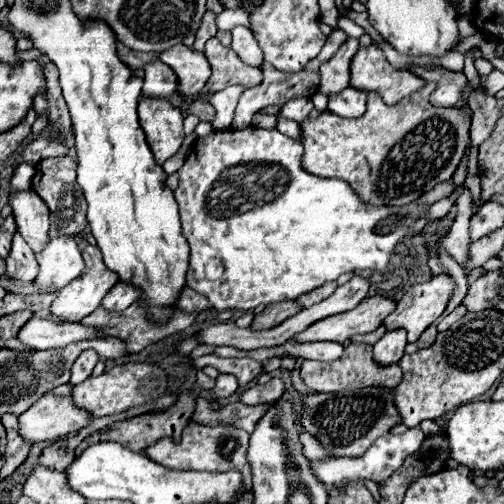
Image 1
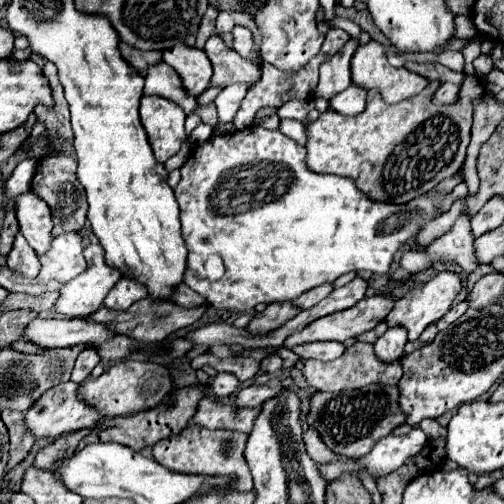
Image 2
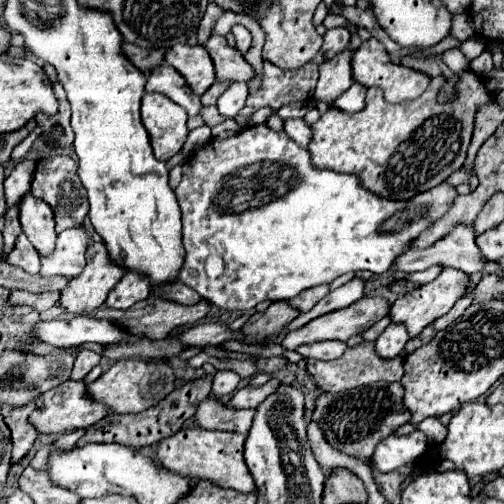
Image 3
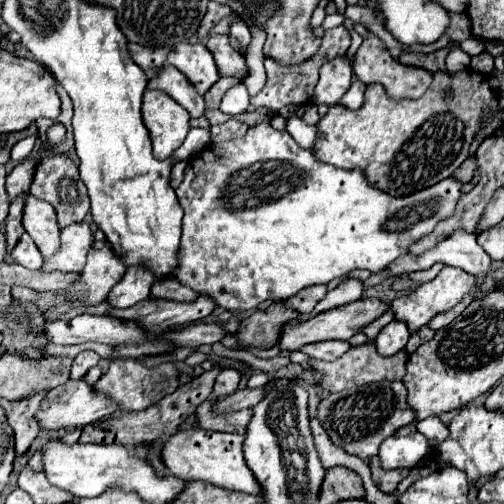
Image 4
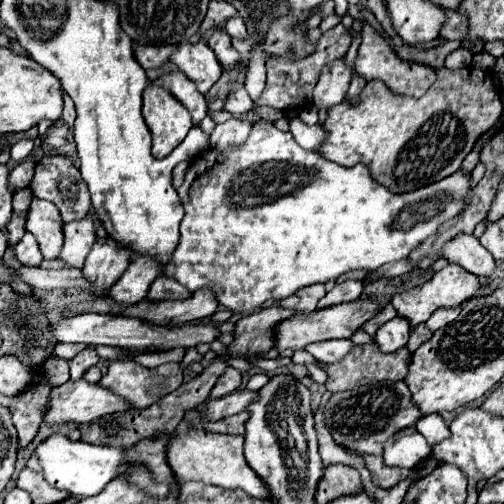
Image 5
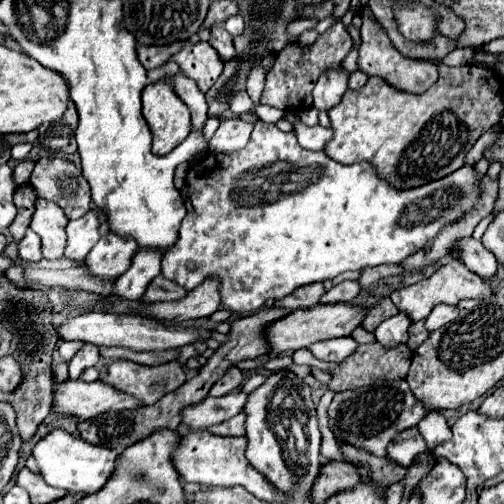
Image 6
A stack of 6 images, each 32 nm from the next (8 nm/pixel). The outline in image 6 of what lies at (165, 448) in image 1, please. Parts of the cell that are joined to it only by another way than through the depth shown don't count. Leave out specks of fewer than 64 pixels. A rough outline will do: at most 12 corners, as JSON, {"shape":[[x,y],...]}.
{"shape":[[188,432],[174,452],[184,482],[284,492],[248,464],[246,438]]}

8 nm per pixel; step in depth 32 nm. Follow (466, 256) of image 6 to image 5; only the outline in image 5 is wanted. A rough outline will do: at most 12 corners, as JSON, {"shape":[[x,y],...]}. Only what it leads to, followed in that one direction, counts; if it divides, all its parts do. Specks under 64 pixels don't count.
{"shape":[[456,236],[442,256],[486,278],[496,270],[492,254],[474,236]]}

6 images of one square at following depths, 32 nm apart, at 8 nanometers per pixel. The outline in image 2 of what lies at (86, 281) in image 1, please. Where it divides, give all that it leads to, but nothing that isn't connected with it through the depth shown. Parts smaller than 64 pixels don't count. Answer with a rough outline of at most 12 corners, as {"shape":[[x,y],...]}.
{"shape":[[88,244],[86,270],[60,290],[64,316],[90,316],[122,278],[100,244]]}

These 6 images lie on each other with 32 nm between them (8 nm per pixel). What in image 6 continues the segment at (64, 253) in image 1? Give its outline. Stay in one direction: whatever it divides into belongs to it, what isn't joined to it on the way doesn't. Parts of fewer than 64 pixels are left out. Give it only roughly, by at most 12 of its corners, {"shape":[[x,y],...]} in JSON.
{"shape":[[100,212],[70,220],[66,258],[84,260],[100,240]]}

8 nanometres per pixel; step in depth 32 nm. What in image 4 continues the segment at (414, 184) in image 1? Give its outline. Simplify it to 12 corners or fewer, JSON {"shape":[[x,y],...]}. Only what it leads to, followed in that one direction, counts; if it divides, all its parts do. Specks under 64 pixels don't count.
{"shape":[[436,72],[418,100],[366,86],[314,154],[392,196],[434,186],[500,112],[484,74]]}

